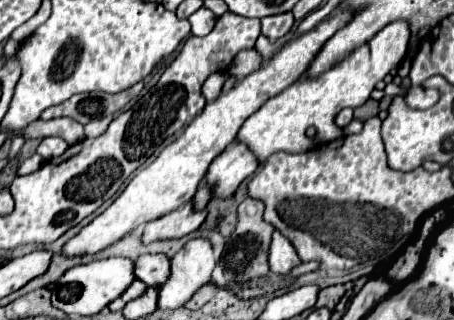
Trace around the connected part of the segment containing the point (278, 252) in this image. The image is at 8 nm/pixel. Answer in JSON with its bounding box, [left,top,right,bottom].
[269,232,301,274]

